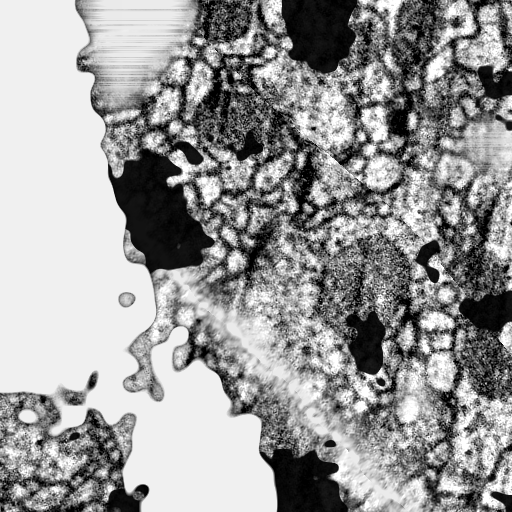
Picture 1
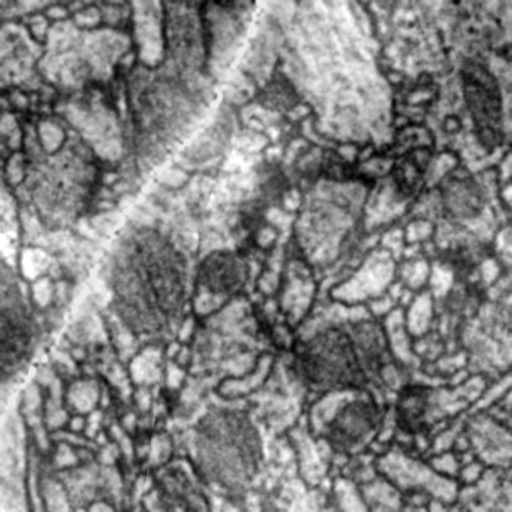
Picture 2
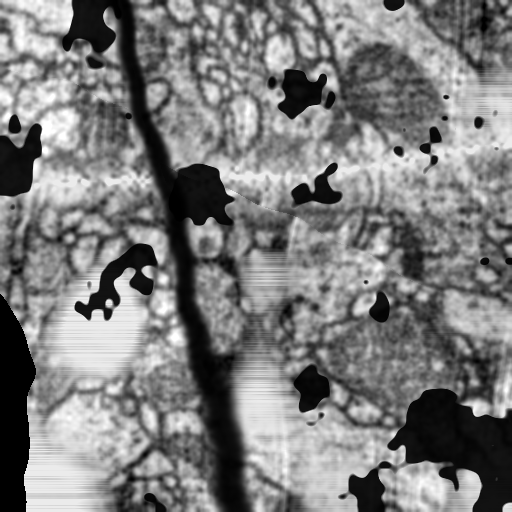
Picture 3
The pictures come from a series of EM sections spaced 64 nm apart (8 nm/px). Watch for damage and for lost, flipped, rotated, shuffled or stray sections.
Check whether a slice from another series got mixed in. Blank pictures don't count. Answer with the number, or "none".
none

